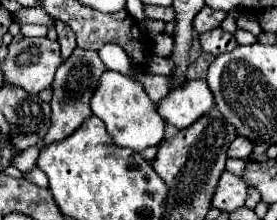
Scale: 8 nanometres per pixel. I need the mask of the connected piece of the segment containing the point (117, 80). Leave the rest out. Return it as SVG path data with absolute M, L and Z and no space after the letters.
M106 70L100 78L100 84L98 84L90 104L92 104L92 114L98 116L106 124L116 146L124 146L134 152L142 152L148 146L160 144L164 138L164 120L158 116L156 104L148 98L142 84L132 80L130 76Z

